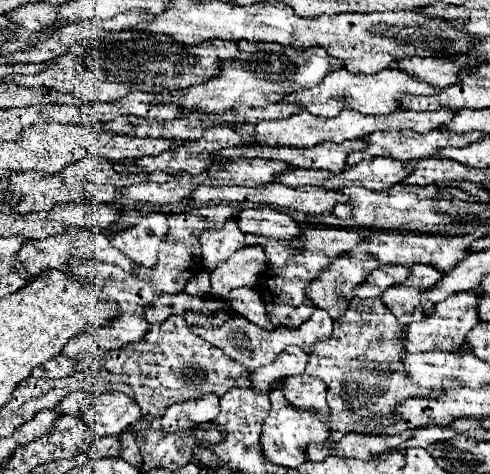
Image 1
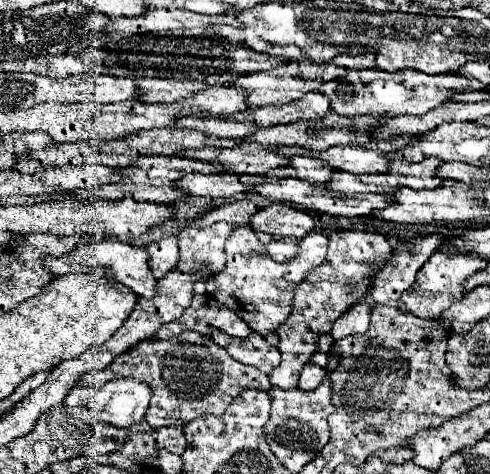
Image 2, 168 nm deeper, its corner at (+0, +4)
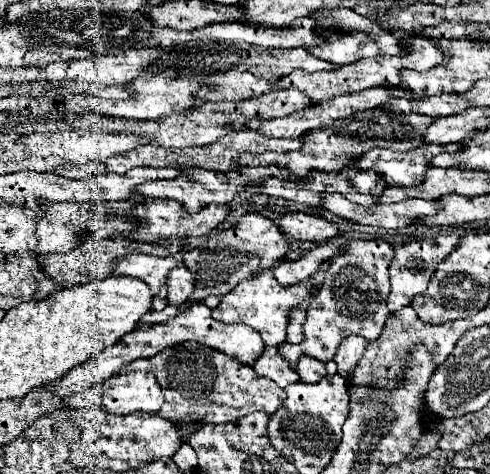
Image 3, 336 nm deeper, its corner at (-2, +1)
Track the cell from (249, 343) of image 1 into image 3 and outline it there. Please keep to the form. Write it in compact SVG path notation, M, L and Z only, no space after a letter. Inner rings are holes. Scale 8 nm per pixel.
M265 347L265 351L257 357L257 363L253 363L251 367L253 371L257 371L257 375L265 375L279 387L287 387L291 383L301 381L299 375L289 367L289 363L279 355L277 347Z

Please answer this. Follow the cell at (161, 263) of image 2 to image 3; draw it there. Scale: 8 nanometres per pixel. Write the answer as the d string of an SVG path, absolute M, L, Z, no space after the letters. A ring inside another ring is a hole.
M181 265L181 267L175 267L173 271L169 271L169 279L165 283L165 289L167 289L167 301L173 303L173 305L181 305L185 303L189 297L191 297L191 291L193 291L193 275L191 271Z

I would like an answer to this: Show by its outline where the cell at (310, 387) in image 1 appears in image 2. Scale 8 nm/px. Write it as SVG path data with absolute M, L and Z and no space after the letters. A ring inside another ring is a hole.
M305 364L297 386L305 388L305 390L313 390L313 388L317 388L321 384L323 376L325 376L325 368L321 368L317 364Z

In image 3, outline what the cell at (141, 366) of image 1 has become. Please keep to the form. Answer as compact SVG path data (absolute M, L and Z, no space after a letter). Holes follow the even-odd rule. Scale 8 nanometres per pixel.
M199 343L167 347L153 357L125 365L125 373L133 371L147 371L157 377L165 395L165 403L157 415L169 423L229 423L253 411L275 413L285 401L285 391L277 383L259 377L251 367L237 363L237 359L229 359L229 355L201 347Z

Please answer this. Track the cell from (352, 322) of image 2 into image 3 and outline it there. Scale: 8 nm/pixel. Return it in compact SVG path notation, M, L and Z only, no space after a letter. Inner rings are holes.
M347 335L341 341L341 347L339 347L337 355L335 355L335 363L339 367L341 377L347 379L351 375L351 369L361 359L365 347L367 347L367 343L365 343L365 339L361 339L361 335Z

